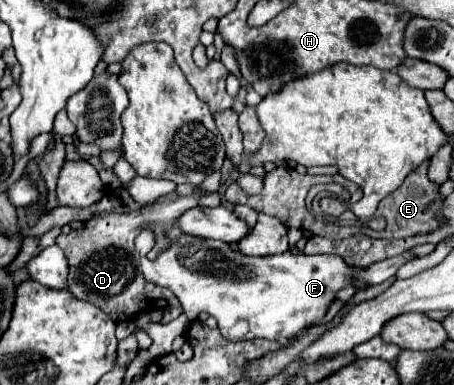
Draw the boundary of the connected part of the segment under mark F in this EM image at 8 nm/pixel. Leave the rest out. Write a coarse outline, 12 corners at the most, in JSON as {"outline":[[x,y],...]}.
{"outline":[[181,235],[147,281],[229,341],[291,339],[325,319],[337,291],[383,283],[411,253],[367,269],[339,255],[253,257]]}

